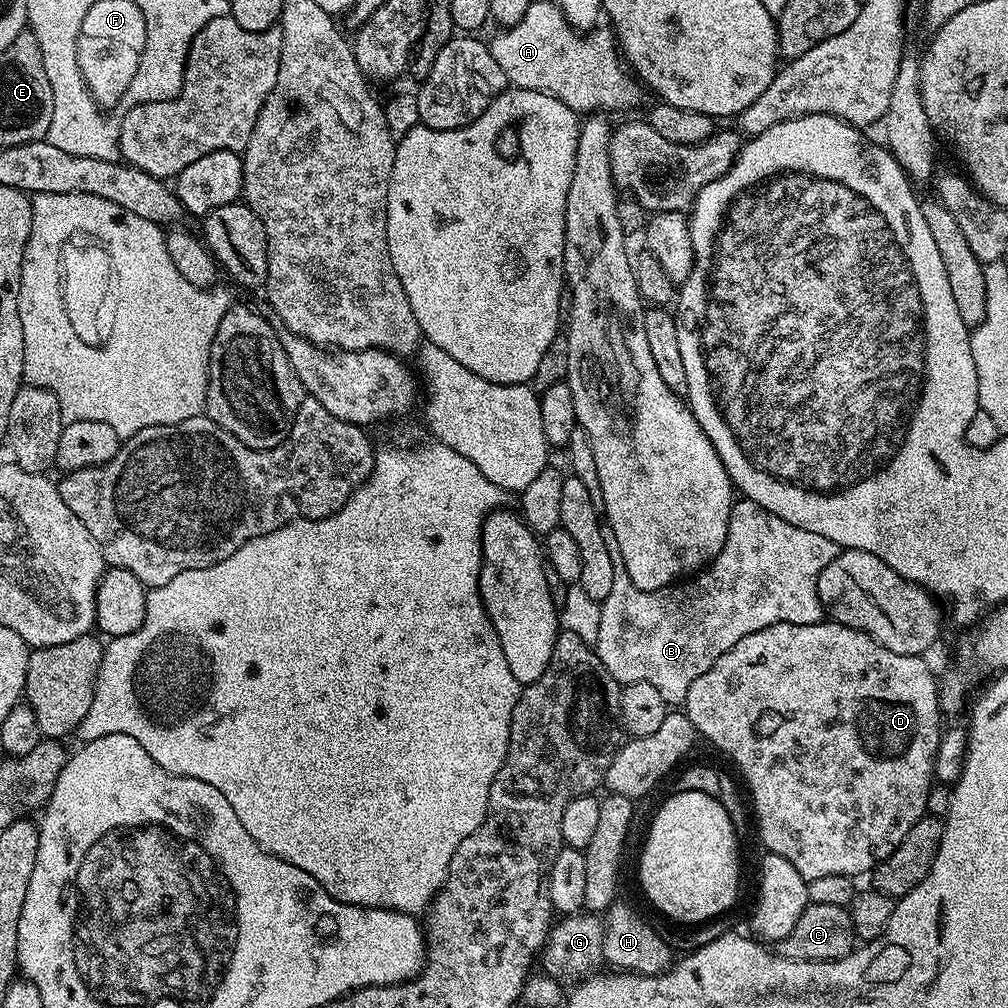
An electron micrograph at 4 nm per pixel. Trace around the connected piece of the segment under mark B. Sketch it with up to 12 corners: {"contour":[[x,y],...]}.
{"contour":[[740,498],[687,583],[614,586],[594,645],[621,685],[683,705],[734,642],[821,623],[842,551]]}

